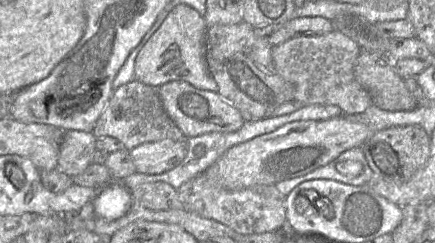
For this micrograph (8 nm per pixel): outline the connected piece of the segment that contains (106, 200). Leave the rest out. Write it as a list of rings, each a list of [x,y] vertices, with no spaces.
[[[109,182],[98,189],[92,206],[98,218],[113,221],[122,217],[130,208],[132,195],[122,182]]]

